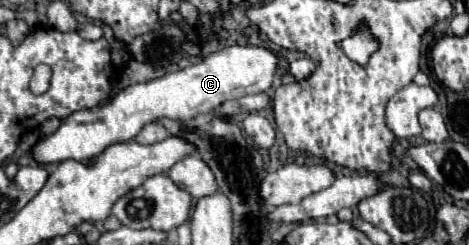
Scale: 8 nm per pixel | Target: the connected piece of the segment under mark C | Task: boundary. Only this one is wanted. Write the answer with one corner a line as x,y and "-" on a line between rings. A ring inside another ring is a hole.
252,45
224,47
202,58
194,56
194,64
146,83
130,85
112,97
108,105
72,113
62,121
56,133
42,137
34,145
32,155
38,163
60,163
66,159
90,163
92,157
96,157
108,145
134,139
146,123
158,121
160,117
186,121
200,113
214,111
228,99
240,99
244,95
268,91
278,71
278,63
280,59
272,49

